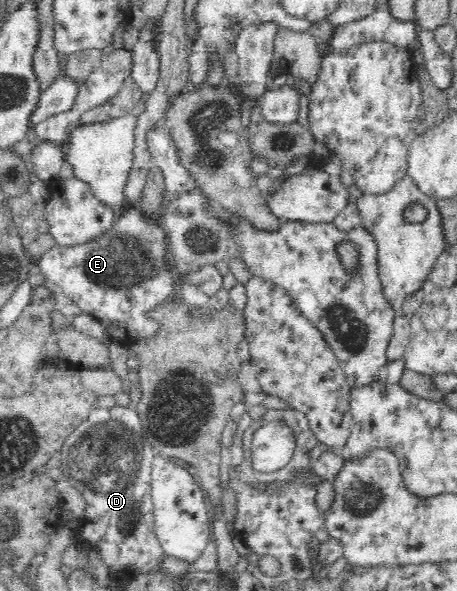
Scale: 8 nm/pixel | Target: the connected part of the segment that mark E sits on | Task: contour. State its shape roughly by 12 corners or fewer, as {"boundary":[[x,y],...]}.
{"boundary":[[136,206],[36,265],[113,341],[134,305],[162,303],[176,262]]}

